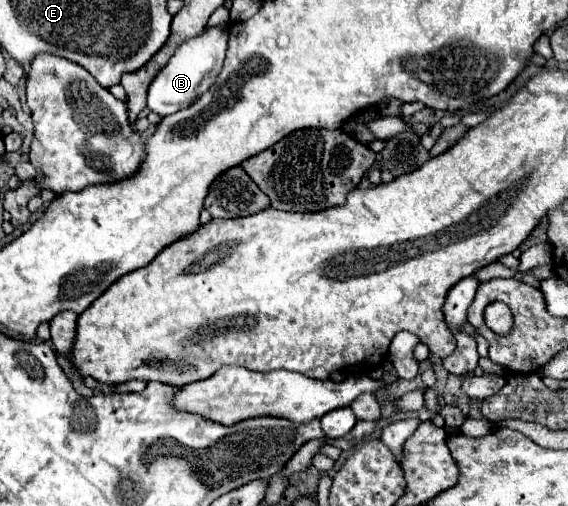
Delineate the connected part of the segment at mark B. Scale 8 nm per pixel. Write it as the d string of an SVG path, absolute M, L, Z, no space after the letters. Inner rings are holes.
M220 24L216 28L204 30L200 36L190 38L182 46L178 46L176 54L168 60L168 66L164 66L150 84L148 108L164 118L182 108L192 106L216 82L216 76L224 64L226 42L228 42L228 30L226 24Z

